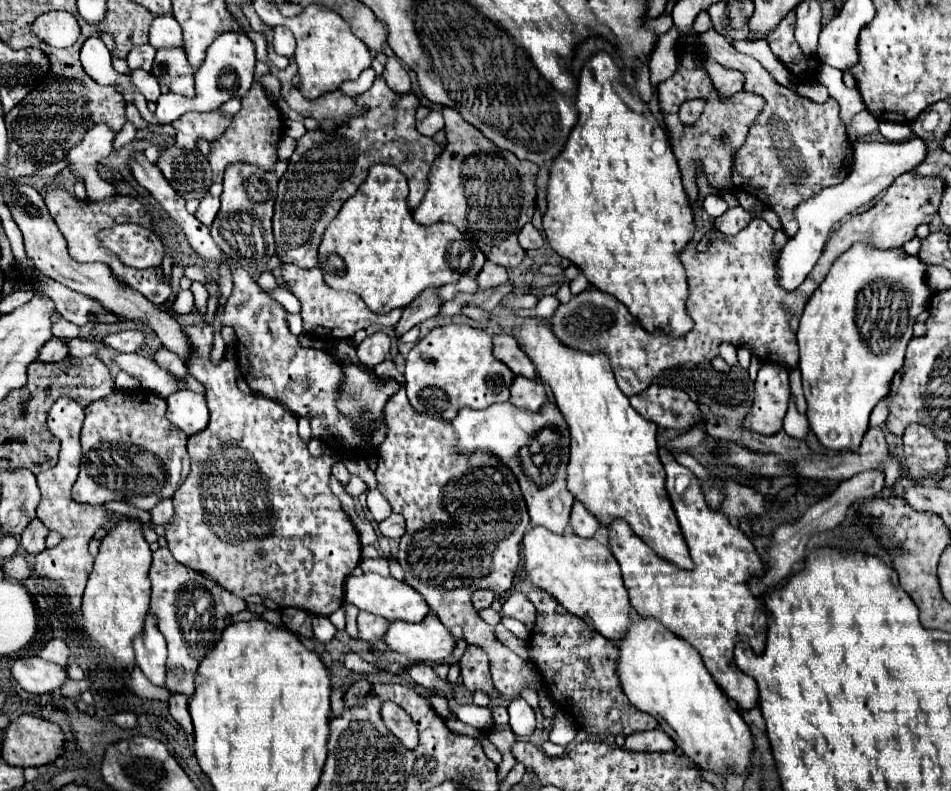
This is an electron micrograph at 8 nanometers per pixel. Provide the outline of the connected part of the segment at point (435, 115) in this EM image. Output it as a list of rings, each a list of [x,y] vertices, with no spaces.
[[[432,111],[424,121],[418,121],[418,131],[428,137],[434,137],[442,129],[444,129],[444,119],[440,111]]]

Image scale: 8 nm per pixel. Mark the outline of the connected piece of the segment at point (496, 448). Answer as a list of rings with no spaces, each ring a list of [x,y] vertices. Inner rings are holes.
[[[548,401],[538,413],[520,409],[506,403],[490,405],[488,409],[460,409],[460,413],[452,419],[452,427],[456,431],[456,451],[462,455],[470,455],[476,451],[492,453],[500,461],[512,469],[522,495],[528,505],[528,513],[532,525],[542,525],[554,533],[564,533],[568,529],[570,509],[574,503],[574,495],[566,489],[566,465],[568,465],[568,429],[558,407]],[[542,429],[554,429],[558,433],[558,441],[550,445],[542,445],[538,453],[530,453],[528,445],[532,445],[534,437]]]

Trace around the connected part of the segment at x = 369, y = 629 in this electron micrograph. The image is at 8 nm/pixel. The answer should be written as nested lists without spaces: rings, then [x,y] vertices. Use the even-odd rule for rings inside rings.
[[[366,611],[358,613],[358,637],[362,641],[368,641],[368,643],[380,641],[384,637],[384,633],[388,631],[388,625],[390,625],[390,621],[384,617],[378,617],[378,615],[372,615]]]

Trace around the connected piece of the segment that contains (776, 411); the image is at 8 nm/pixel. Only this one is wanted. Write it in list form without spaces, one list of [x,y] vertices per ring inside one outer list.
[[[764,363],[756,379],[754,405],[744,421],[744,427],[762,435],[772,435],[782,429],[790,403],[789,374],[776,363]]]

